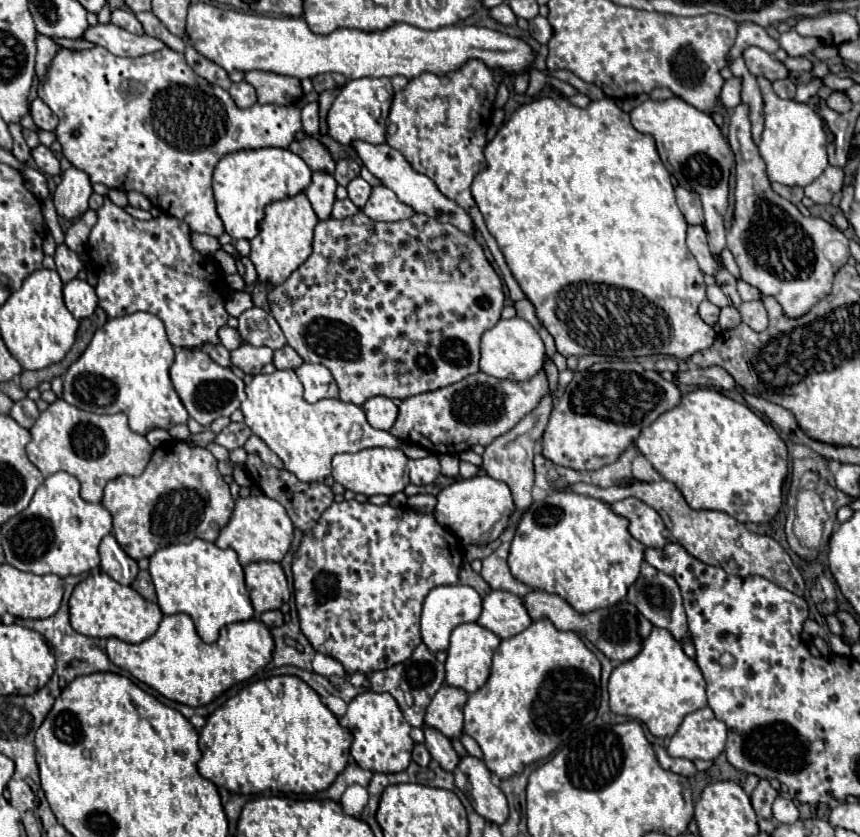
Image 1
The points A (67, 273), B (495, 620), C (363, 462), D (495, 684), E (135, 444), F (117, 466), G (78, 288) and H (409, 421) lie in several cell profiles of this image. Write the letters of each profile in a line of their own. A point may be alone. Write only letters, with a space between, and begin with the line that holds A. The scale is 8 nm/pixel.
A
B
C
D
E F
G
H

